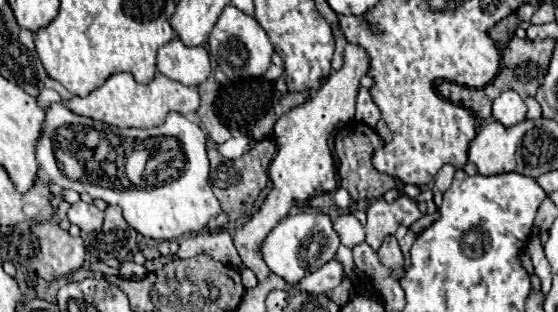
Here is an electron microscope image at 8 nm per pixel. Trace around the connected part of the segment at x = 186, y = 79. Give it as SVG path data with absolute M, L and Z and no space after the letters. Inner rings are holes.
M178 38L170 40L158 50L156 68L170 80L176 80L186 86L202 84L212 70L206 48L188 48Z

